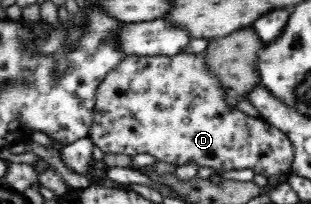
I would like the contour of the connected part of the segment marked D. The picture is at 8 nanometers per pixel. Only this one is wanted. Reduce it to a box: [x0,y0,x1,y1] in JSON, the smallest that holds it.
[88,53,293,180]

